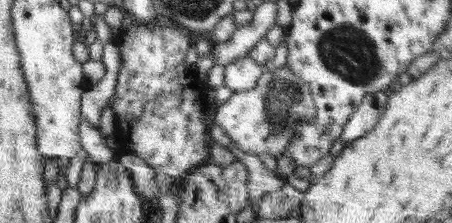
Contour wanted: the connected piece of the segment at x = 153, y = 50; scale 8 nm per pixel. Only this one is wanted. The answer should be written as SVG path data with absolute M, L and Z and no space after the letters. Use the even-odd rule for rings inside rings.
M158 21L154 25L144 25L143 23L128 24L123 27L121 34L116 39L117 45L121 53L121 66L118 70L118 77L116 78L115 92L110 98L109 108L113 110L117 124L115 131L111 135L118 144L116 154L120 155L125 152L132 152L136 154L141 160L144 160L155 172L163 172L167 176L171 176L173 184L179 183L186 174L191 173L193 170L199 168L204 163L208 162L205 158L210 152L209 142L212 138L209 135L209 126L212 123L212 114L209 112L210 102L208 101L209 88L203 85L203 80L199 79L196 75L194 67L185 62L185 55L190 47L190 40L181 31L181 28L175 22Z

